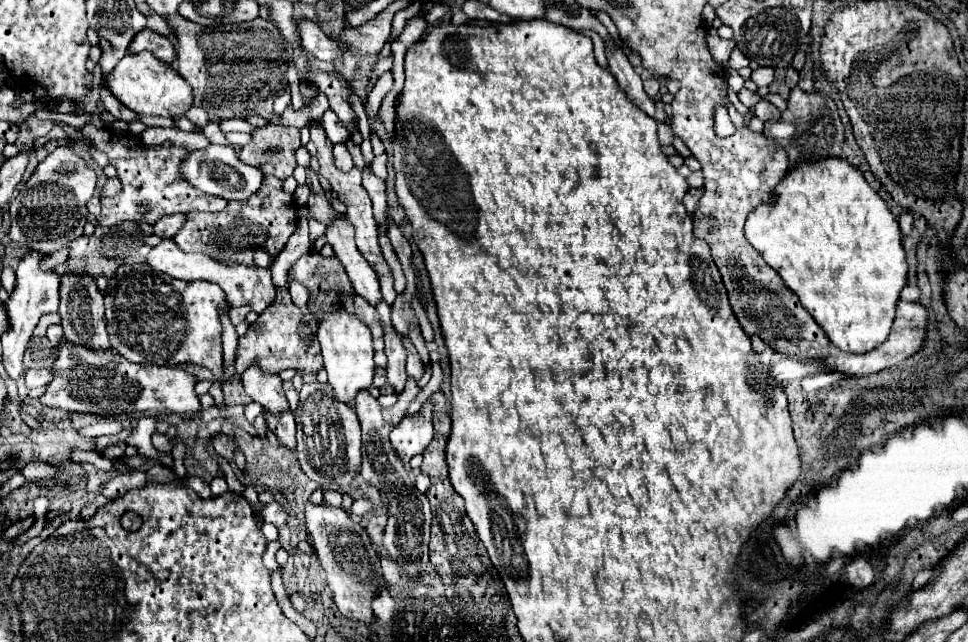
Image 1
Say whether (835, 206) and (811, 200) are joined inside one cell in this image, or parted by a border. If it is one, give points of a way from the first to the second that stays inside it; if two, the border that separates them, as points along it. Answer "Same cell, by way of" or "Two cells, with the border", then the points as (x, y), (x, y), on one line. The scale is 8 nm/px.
Same cell, by way of (822, 203)

